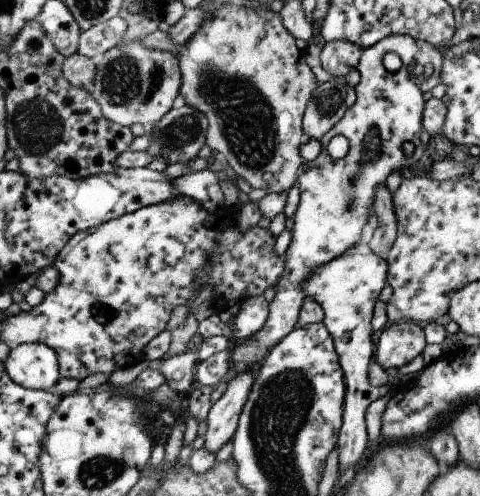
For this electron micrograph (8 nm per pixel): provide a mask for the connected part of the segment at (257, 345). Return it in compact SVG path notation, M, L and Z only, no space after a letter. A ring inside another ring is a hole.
M389 35L362 49L356 66L359 82L354 86L355 100L346 108L343 120L339 119L339 124L335 123L335 128L330 128L333 136L341 134L347 138L347 153L341 159L332 159L326 149L327 142L331 140L327 136L319 140L321 150L317 157L308 163L303 161L304 168L297 184L300 195L290 230L291 242L284 254L286 268L270 302L269 320L259 332L231 352L230 377L257 370L267 355L294 330L299 308L306 297L302 283L315 268L358 244L369 216L369 206L373 204L375 184L384 184L389 174L419 160L425 138L421 126L424 101L419 81L411 76L417 50L415 39L409 35ZM387 52L397 54L401 61L398 70L389 72L383 67L381 59ZM406 142L413 144L409 156L402 152L402 145Z

